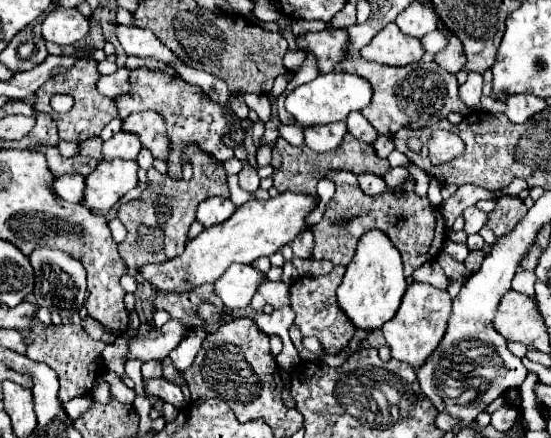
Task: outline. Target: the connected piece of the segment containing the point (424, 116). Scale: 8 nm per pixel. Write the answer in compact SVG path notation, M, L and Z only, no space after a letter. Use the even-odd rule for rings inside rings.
M344 59L338 65L346 73L366 77L368 83L372 85L372 101L366 107L366 111L362 111L362 115L374 125L374 129L380 135L388 135L388 133L394 135L402 127L408 129L432 127L438 121L446 119L446 115L452 111L458 111L462 115L470 113L466 105L458 99L456 75L442 71L442 67L438 67L436 63L418 61L406 67L388 67L388 65L370 63L366 59Z

